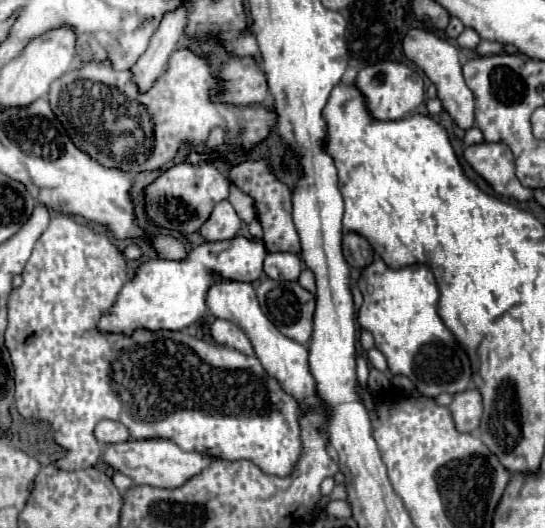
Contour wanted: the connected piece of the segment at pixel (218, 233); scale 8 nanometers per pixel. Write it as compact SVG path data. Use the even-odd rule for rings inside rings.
M221 201L215 205L211 217L203 223L199 233L207 241L225 241L225 239L233 239L235 233L239 231L239 227L241 227L241 219L237 217L231 203Z

